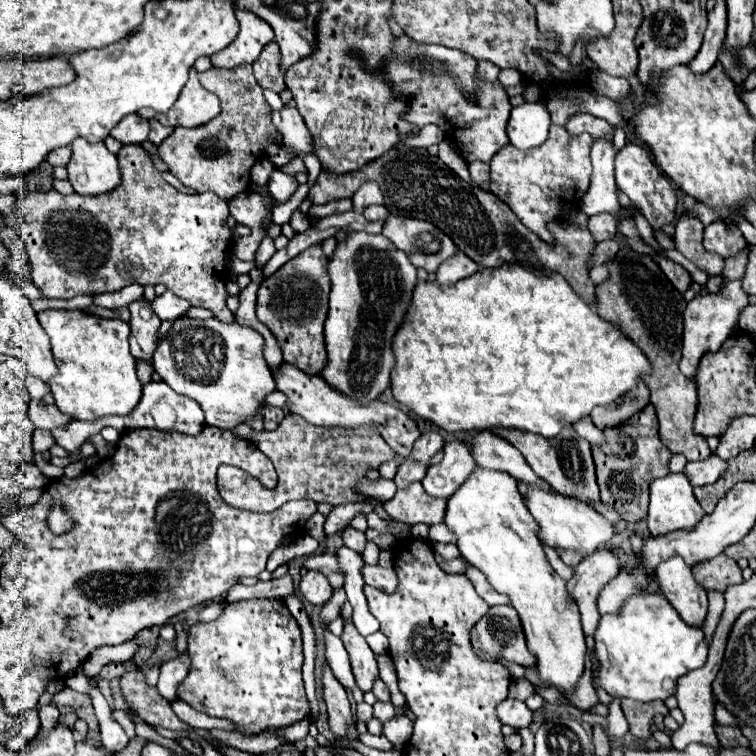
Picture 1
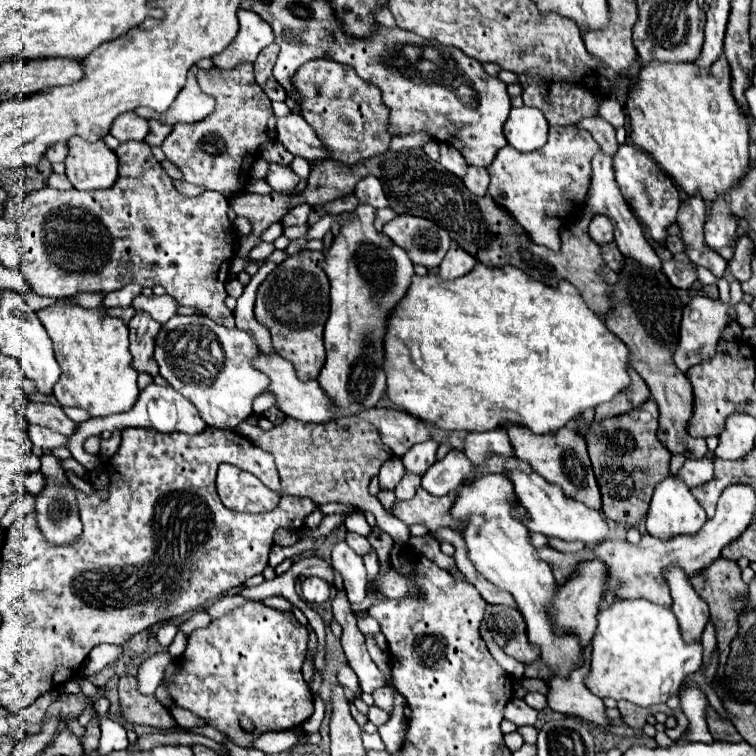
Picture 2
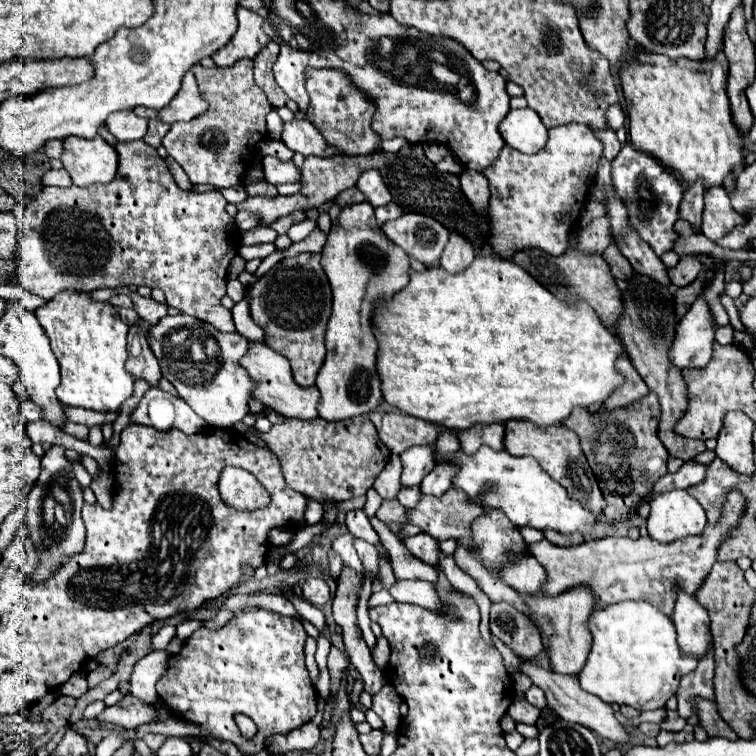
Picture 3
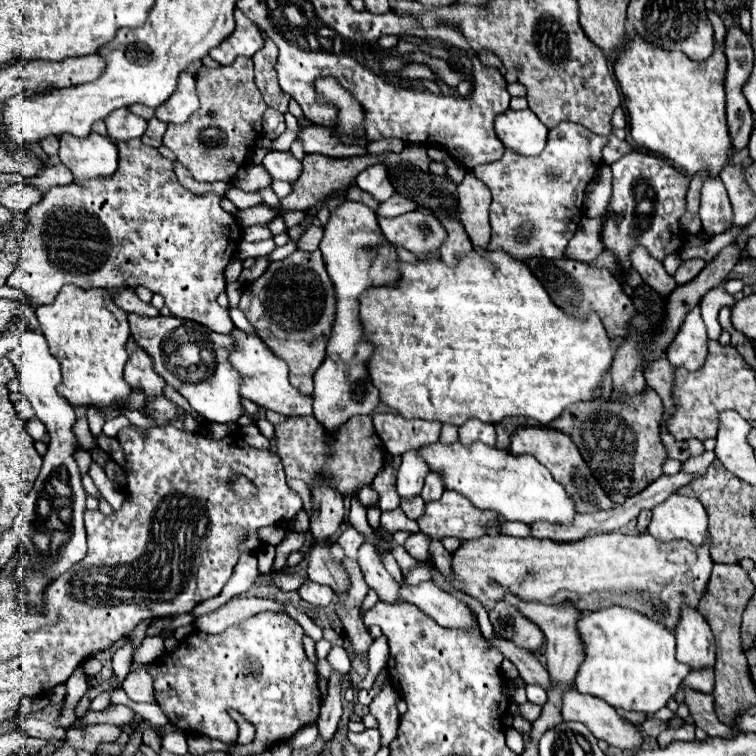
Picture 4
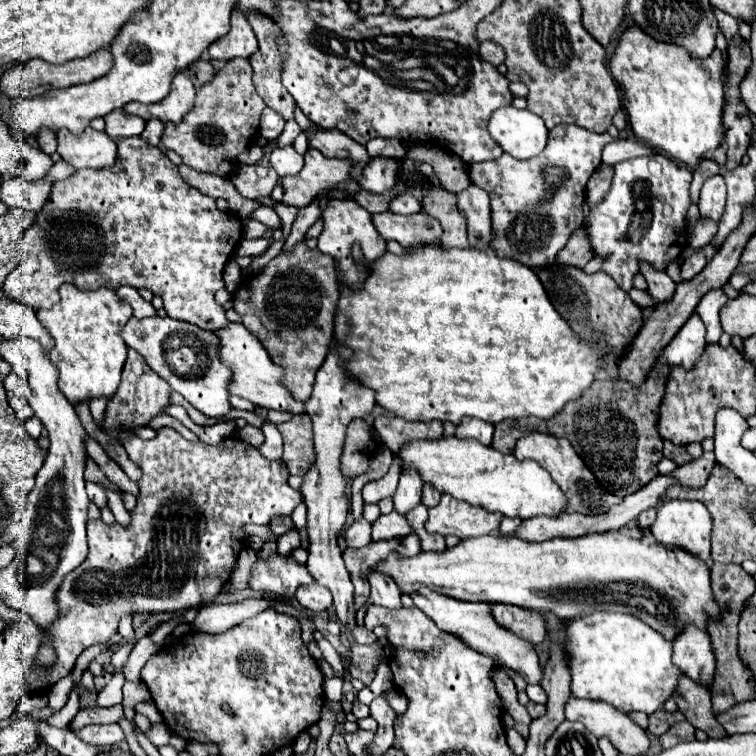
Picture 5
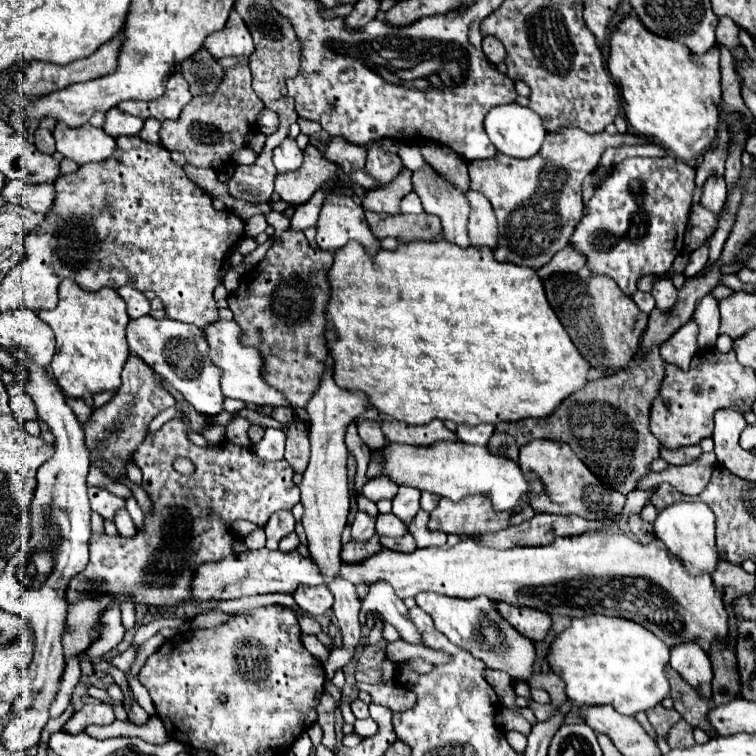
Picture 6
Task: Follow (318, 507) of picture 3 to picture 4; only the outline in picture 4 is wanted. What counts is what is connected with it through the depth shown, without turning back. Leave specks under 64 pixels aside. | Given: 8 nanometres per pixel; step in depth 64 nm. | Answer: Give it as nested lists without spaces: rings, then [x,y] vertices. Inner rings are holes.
[[[287,478],[287,484],[300,495],[303,501],[304,509],[306,510],[308,515],[311,516],[312,501],[311,501],[310,490],[308,489],[307,484],[304,483],[302,480],[294,478]]]

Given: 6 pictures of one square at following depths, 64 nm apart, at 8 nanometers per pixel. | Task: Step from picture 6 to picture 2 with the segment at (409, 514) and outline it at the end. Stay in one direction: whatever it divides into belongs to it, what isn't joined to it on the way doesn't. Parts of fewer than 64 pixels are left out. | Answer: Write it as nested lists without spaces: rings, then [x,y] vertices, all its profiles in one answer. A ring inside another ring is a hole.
[[[428,440],[428,442],[424,442],[424,444],[412,446],[412,448],[402,456],[402,462],[404,462],[406,472],[408,472],[408,474],[424,476],[424,472],[436,462],[436,448],[438,448],[438,442],[434,442],[434,440]]]

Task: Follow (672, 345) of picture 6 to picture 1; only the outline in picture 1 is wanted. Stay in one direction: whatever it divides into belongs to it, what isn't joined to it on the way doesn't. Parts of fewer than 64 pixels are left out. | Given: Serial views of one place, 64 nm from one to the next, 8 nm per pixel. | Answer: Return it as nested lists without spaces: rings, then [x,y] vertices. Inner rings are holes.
[[[738,280],[728,282],[726,288],[718,294],[698,294],[692,302],[688,302],[684,310],[684,334],[682,334],[682,358],[678,362],[680,372],[688,378],[694,378],[698,362],[704,354],[716,352],[722,342],[730,336],[730,330],[738,324],[738,312],[748,306],[748,296],[742,290]]]

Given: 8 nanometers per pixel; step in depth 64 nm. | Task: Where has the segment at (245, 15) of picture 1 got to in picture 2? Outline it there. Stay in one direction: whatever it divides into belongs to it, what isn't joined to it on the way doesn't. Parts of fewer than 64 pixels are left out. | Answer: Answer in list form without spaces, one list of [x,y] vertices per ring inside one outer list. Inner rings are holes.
[[[238,10],[240,30],[236,38],[220,54],[212,56],[214,64],[220,68],[232,68],[242,62],[254,62],[262,48],[274,42],[272,28],[252,10]]]

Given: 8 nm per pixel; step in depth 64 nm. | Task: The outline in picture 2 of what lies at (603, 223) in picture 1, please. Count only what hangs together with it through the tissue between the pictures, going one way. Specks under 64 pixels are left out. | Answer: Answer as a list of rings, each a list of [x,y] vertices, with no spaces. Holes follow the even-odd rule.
[[[598,214],[592,218],[590,226],[588,226],[588,236],[598,244],[598,246],[604,246],[604,244],[610,244],[612,242],[612,222]]]

